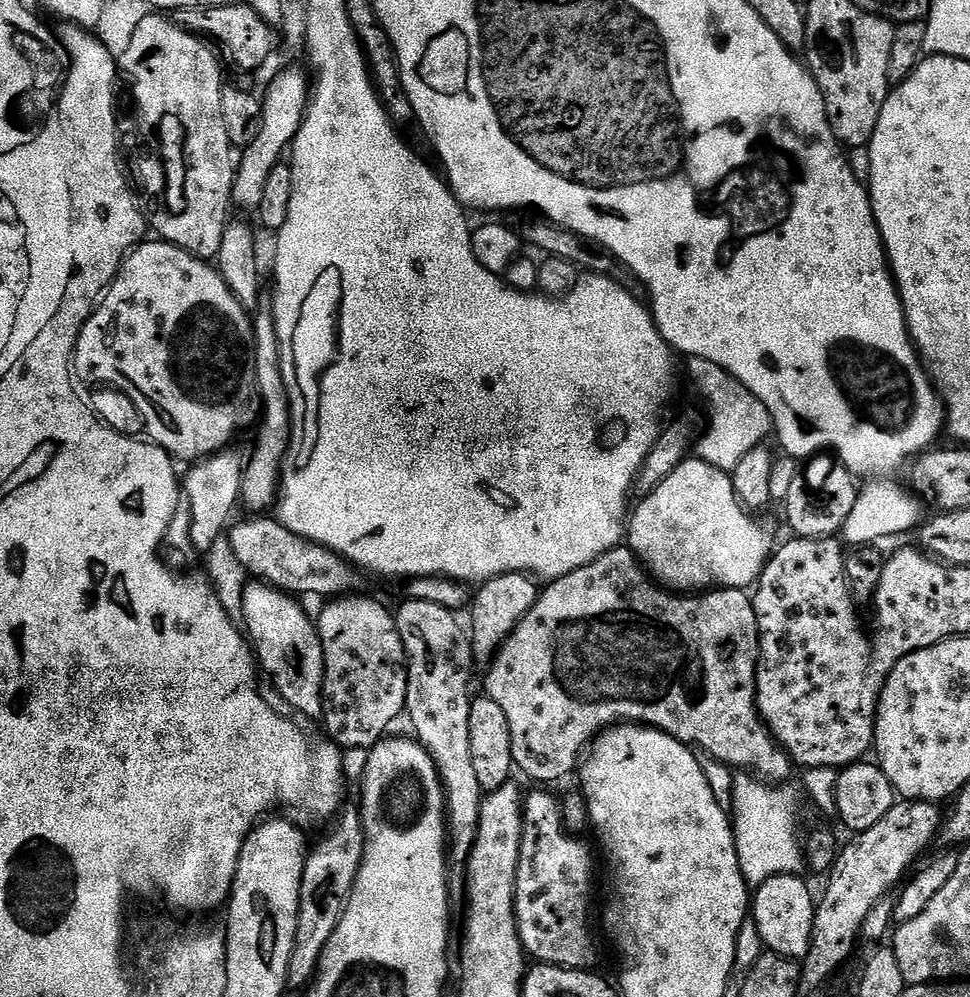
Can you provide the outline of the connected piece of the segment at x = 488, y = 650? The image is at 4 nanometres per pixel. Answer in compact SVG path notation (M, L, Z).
M512 572L509 575L500 575L485 581L475 591L468 612L470 614L470 626L468 625L470 656L475 663L477 660L481 666L487 665L506 637L531 610L540 593L539 585L537 587L535 583L537 584L537 581L527 573Z

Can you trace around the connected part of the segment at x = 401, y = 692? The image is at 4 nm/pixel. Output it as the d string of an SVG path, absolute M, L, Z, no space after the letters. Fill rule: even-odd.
M348 594L333 599L320 612L315 621L320 633L320 645L324 651L324 697L322 698L322 721L327 739L341 749L364 748L370 750L379 740L385 739L388 727L405 715L408 670L402 638L398 634L396 617L387 612L376 600L359 594Z

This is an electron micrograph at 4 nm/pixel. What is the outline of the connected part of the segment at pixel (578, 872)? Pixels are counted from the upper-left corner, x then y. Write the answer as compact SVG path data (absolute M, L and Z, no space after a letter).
M551 791L532 792L523 797L524 805L524 825L522 826L522 842L520 843L520 861L518 862L518 874L516 875L516 897L514 898L514 910L516 911L516 925L520 941L525 953L529 957L533 956L533 961L545 964L557 964L560 968L575 968L577 970L588 970L593 967L592 963L596 960L596 948L592 945L592 924L588 921L588 903L592 900L592 852L575 835L569 834L564 830L564 813L559 799L551 796Z

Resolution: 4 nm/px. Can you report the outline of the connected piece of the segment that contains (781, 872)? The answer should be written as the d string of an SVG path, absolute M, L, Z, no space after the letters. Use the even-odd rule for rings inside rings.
M752 774L736 776L730 819L736 833L736 853L744 879L759 886L775 876L794 876L806 868L802 836L796 833L796 792Z

